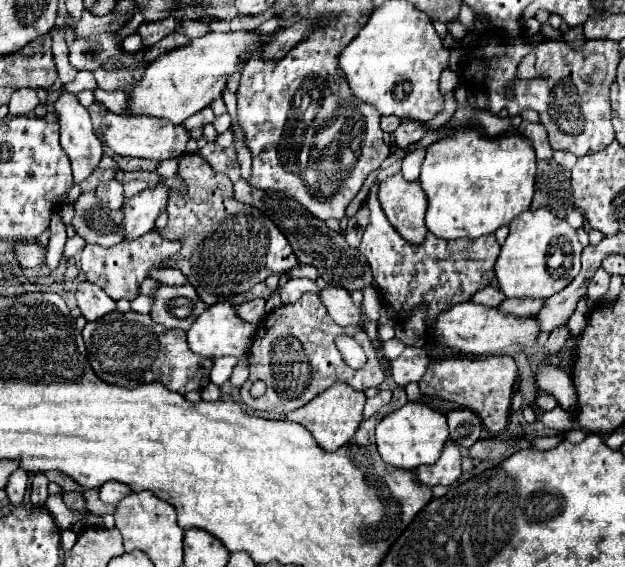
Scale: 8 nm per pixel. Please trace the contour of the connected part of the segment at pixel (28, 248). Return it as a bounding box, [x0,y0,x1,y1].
[16,242,46,268]

